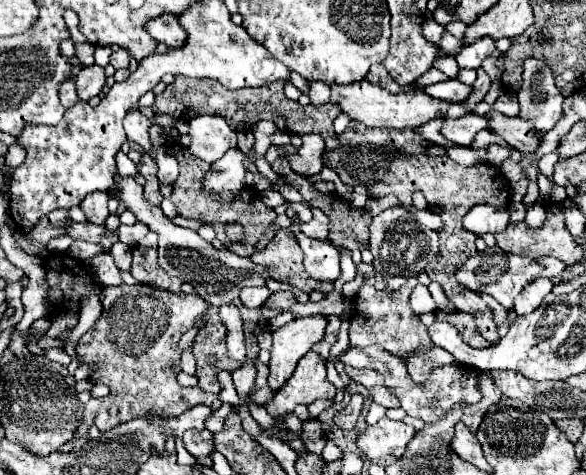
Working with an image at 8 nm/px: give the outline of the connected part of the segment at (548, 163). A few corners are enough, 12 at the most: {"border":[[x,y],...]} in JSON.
{"border":[[556,152],[546,154],[540,160],[542,174],[552,180],[554,164],[558,162]]}

